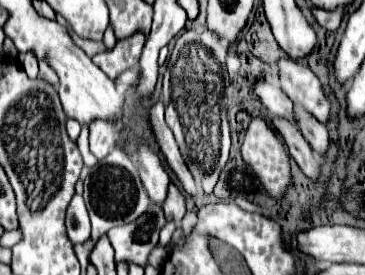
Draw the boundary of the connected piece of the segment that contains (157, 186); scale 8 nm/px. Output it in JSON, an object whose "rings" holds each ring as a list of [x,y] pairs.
{"rings":[[[148,144],[138,146],[138,170],[140,170],[140,178],[150,200],[156,204],[164,204],[168,196],[170,176],[168,176],[166,166],[162,164],[160,154],[154,152]]]}

